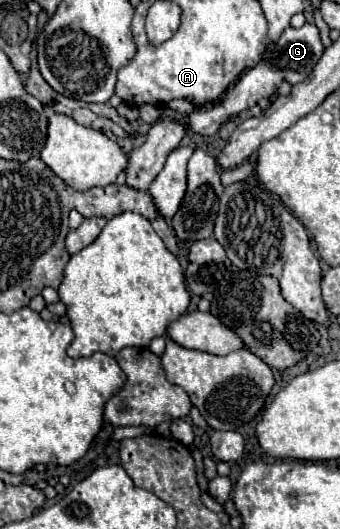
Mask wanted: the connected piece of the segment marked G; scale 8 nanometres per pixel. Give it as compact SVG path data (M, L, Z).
M306 23L300 29L288 27L276 43L270 43L270 47L264 51L260 63L256 67L244 71L238 77L238 81L232 87L228 87L224 99L212 103L208 107L200 107L200 109L196 109L190 115L190 125L188 125L190 131L192 133L198 133L202 137L216 135L218 129L220 129L220 125L224 125L230 117L242 113L244 109L254 107L258 103L258 99L262 99L262 97L272 97L276 93L276 89L280 87L282 81L288 81L290 85L304 81L310 75L312 67L318 63L322 51L324 51L324 47L320 43L320 35L318 35L316 25Z

